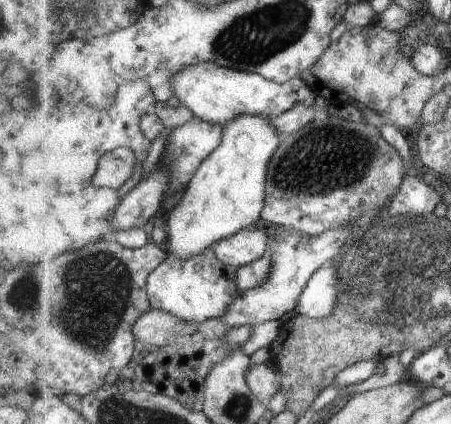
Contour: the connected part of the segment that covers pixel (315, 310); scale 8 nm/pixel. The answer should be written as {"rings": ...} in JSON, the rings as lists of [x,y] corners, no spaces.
{"rings":[[[327,265],[316,271],[301,293],[296,310],[311,319],[329,318],[337,308],[337,270]]]}

